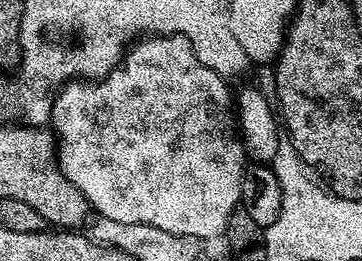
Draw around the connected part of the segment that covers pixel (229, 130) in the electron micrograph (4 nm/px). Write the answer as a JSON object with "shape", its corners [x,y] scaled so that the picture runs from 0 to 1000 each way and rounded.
{"shape":[[[423,134],[367,161],[343,199],[343,222],[301,287],[265,310],[191,310],[155,356],[144,395],[141,498],[160,536],[160,605],[177,674],[238,755],[251,805],[279,839],[340,854],[401,854],[464,893],[514,900],[544,923],[597,916],[622,897],[635,816],[663,789],[669,663],[680,636],[674,552],[657,513],[657,456],[646,437],[646,364],[630,352],[633,322],[591,264],[569,264],[536,203],[525,157],[500,134]]]}

